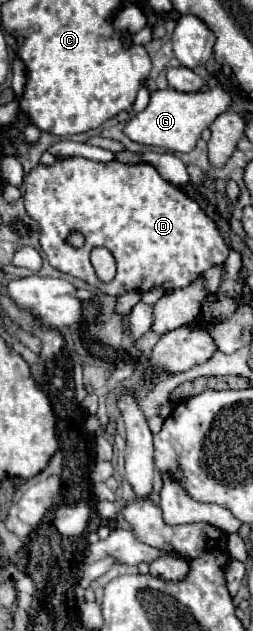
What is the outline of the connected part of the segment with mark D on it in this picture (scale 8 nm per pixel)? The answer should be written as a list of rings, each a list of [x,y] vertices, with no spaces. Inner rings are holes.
[[[65,158],[51,166],[37,166],[25,176],[25,208],[41,226],[41,248],[45,258],[53,268],[85,280],[97,286],[105,294],[123,294],[127,290],[147,292],[157,284],[163,284],[167,292],[187,286],[197,274],[205,272],[215,264],[227,260],[229,248],[223,242],[215,222],[199,208],[197,202],[187,198],[177,186],[165,182],[159,172],[149,164],[121,164],[113,162],[93,162],[87,158]],[[79,230],[85,234],[85,244],[81,248],[71,248],[67,244],[67,234]],[[95,246],[105,246],[113,252],[117,260],[117,274],[111,282],[101,282],[91,266],[89,252]]]

